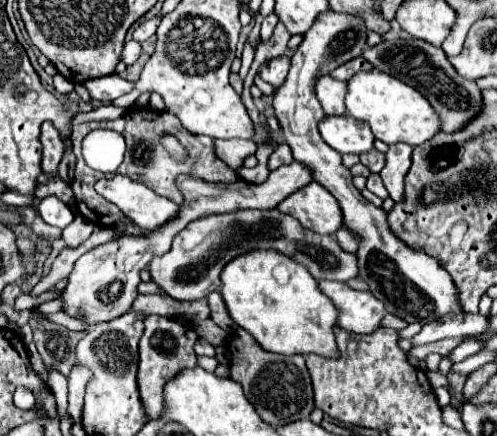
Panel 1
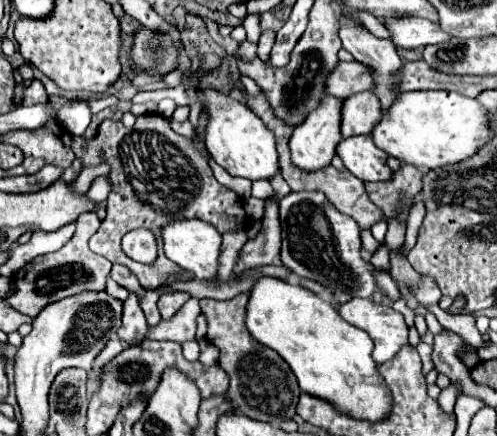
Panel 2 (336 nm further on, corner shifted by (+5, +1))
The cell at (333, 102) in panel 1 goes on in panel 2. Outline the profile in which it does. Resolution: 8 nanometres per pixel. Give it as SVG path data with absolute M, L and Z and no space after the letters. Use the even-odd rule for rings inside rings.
M360 91L342 101L340 107L342 137L348 135L368 135L372 131L372 123L380 119L380 99L372 91Z

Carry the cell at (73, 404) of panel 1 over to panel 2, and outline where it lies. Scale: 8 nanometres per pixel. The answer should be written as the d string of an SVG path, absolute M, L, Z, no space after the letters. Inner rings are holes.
M190 299L182 309L176 311L174 317L162 319L158 325L148 327L148 335L144 339L154 341L192 341L196 335L196 317L200 313L200 299Z

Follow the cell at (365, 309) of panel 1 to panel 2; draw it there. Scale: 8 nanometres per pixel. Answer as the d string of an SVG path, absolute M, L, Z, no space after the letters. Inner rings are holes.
M352 297L348 303L338 305L338 311L348 323L370 335L374 341L372 359L378 365L392 359L392 355L408 343L408 327L404 317L390 305L378 305L372 299Z

